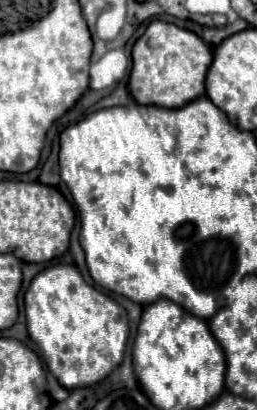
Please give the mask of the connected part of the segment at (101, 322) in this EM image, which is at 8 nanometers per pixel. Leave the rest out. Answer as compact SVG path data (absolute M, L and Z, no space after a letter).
M58 264L40 272L24 294L24 308L26 308L28 334L38 344L48 370L54 374L60 386L72 390L72 388L86 388L98 384L122 362L128 340L126 310L104 292L98 292L96 288L86 284L82 274L74 266Z

